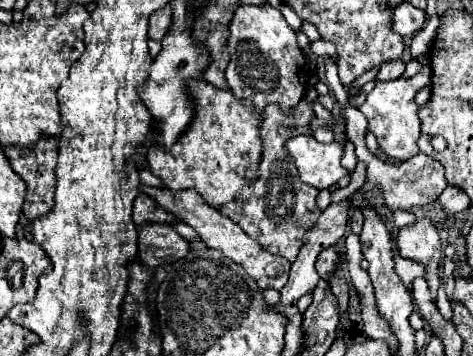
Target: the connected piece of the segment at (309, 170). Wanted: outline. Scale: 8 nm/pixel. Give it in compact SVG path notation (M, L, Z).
M294 136L286 142L286 148L298 164L300 180L318 190L332 188L350 174L340 164L344 156L344 144L340 142L320 144L312 136Z

